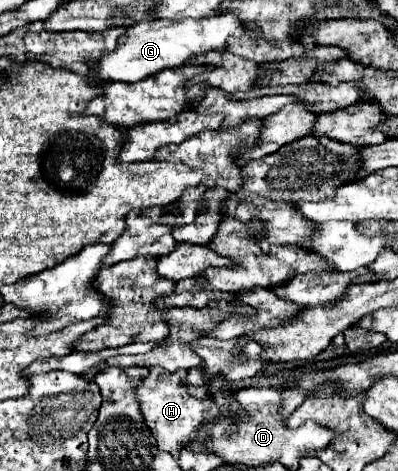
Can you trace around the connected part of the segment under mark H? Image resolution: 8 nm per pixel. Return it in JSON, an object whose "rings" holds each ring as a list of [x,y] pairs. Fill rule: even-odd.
{"rings":[[[153,367],[137,391],[137,399],[141,403],[141,411],[147,419],[147,425],[151,425],[151,433],[157,439],[157,447],[163,451],[175,451],[185,447],[189,441],[195,439],[201,425],[213,423],[221,415],[219,407],[215,407],[211,397],[195,399],[193,395],[189,395],[185,377],[185,369],[169,373],[163,367]]]}

